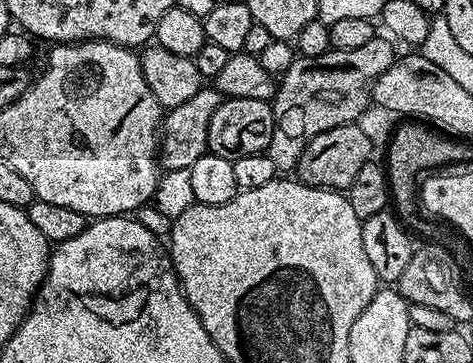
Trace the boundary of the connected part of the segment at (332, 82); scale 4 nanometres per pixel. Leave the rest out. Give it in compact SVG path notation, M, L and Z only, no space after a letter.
M375 34L372 38L372 42L365 43L364 46L359 46L357 50L348 50L347 52L334 52L333 54L327 54L321 57L320 64L322 64L322 69L319 70L318 76L322 80L298 80L297 67L290 68L286 72L283 72L280 77L280 83L277 85L274 99L272 101L272 107L274 110L274 129L272 130L272 142L268 149L268 154L272 158L272 162L278 167L279 173L290 174L297 169L298 163L300 162L300 154L304 154L304 150L308 146L308 142L312 142L312 138L316 138L316 134L324 134L324 130L332 130L335 124L352 124L361 121L361 116L365 114L366 107L371 107L372 101L370 98L370 85L374 83L375 80L380 78L380 74L384 74L384 70L388 70L388 66L392 66L396 59L396 53L394 53L394 48L389 44L388 41L382 37L382 34Z

